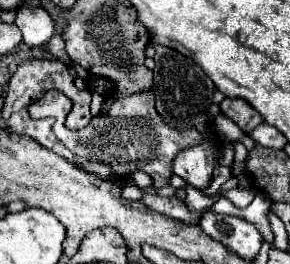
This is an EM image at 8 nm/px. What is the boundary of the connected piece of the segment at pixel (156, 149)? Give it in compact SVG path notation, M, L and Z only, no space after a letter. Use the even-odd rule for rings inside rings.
M50 89L30 105L30 115L56 119L54 135L64 143L64 147L70 149L78 157L94 159L96 163L108 163L114 169L114 177L108 179L112 183L132 175L134 171L144 171L150 175L154 189L166 187L172 177L172 159L176 159L180 151L200 145L204 139L200 131L196 131L194 127L184 129L184 131L168 127L168 123L160 119L154 107L152 91L140 91L136 95L124 95L120 99L108 97L104 107L98 113L98 125L90 123L88 127L78 129L78 131L72 131L64 125L70 109L72 109L72 101L64 93Z

